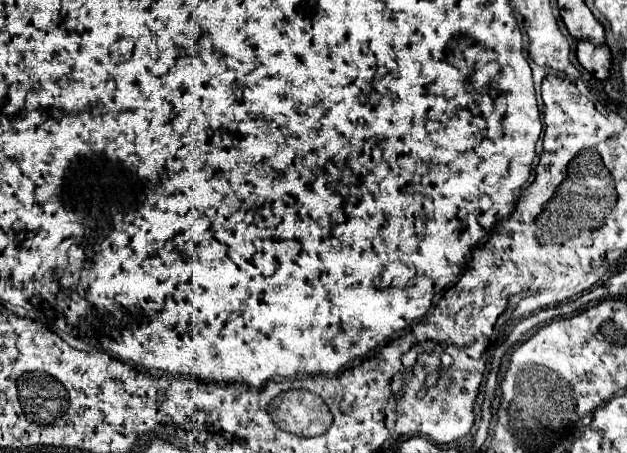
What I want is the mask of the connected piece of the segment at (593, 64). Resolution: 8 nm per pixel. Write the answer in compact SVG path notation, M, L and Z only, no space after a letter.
M578 39L576 57L584 69L588 69L596 79L604 81L610 75L610 49L606 45L594 45L588 39Z

